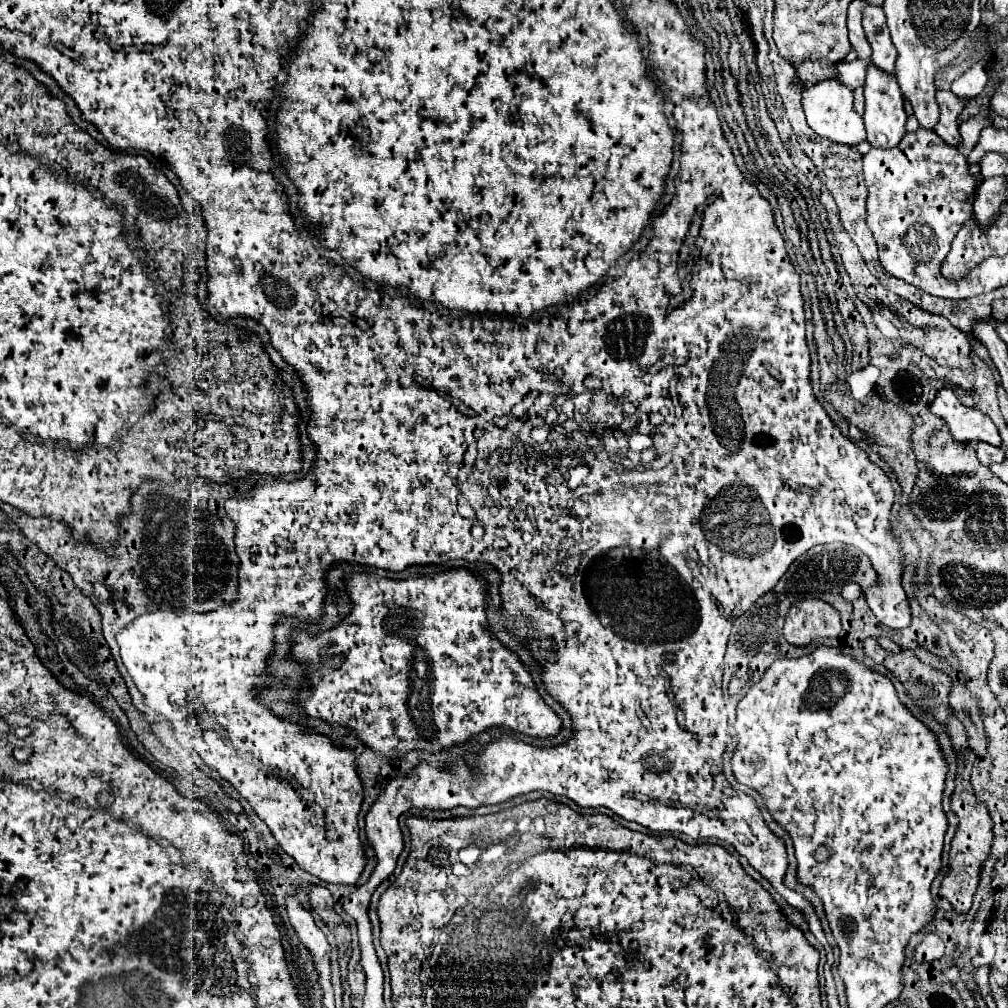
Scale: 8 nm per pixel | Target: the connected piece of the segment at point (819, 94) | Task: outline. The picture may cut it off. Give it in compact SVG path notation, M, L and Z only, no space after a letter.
M825 80L825 82L819 82L817 86L805 88L803 108L805 108L807 124L819 136L825 136L825 138L829 138L833 142L847 144L847 146L857 146L859 142L865 140L863 118L853 108L853 90L849 86L845 86L843 82L839 82L839 80Z

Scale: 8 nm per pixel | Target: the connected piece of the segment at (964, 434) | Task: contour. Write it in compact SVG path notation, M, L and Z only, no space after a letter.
M943 388L937 394L931 404L931 412L945 420L959 442L989 442L993 446L1001 446L999 430L991 418L975 406L965 406L951 388Z

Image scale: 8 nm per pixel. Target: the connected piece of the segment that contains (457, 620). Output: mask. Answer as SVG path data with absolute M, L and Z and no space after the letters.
M465 568L441 572L435 576L411 576L407 580L391 580L391 578L379 578L377 574L351 574L347 578L347 588L351 592L353 608L349 616L345 616L335 628L329 632L323 632L319 636L311 636L305 630L293 632L293 656L305 664L309 664L307 680L309 686L305 686L299 694L299 704L303 708L303 716L309 718L321 718L325 722L339 722L347 724L355 730L355 736L363 740L369 748L373 748L377 754L383 754L395 762L395 756L405 756L409 750L423 750L423 752L439 752L443 748L451 748L453 744L465 742L469 736L479 734L491 726L505 726L513 732L523 732L533 738L545 738L555 736L561 728L559 716L543 702L539 696L531 674L525 670L525 666L519 662L519 658L509 652L487 628L483 622L485 618L485 580L477 578Z

